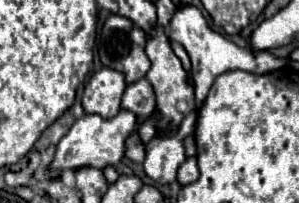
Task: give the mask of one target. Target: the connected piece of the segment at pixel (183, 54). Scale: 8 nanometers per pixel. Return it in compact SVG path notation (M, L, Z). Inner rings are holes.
M170 40L170 42L171 42L171 46L174 50L174 53L176 54L176 56L178 56L178 58L180 58L182 65L184 66L184 69L186 70L186 72L188 72L188 76L190 76L190 82L192 82L192 85L194 85L194 82L192 80L192 75L190 72L191 62L190 62L190 58L189 58L187 52L177 42L174 42L171 40Z

